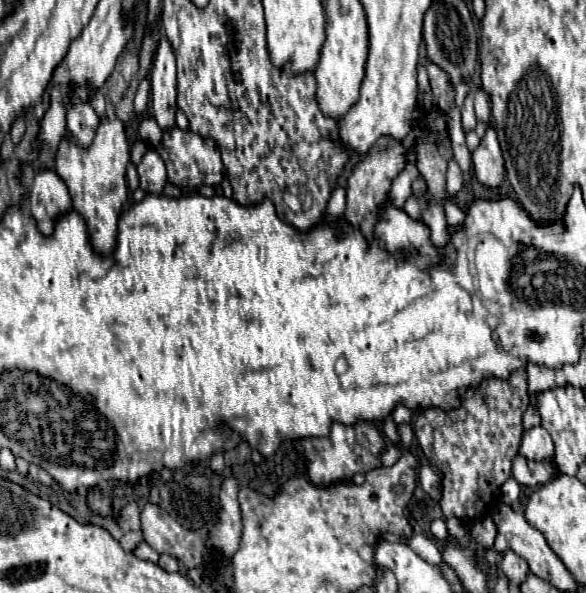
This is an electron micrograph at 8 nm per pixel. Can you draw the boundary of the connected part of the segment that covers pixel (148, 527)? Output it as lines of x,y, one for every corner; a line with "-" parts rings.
147,503
141,511
141,529
145,541
157,553
167,553
179,559
189,569
201,563
205,529
189,531
153,503

